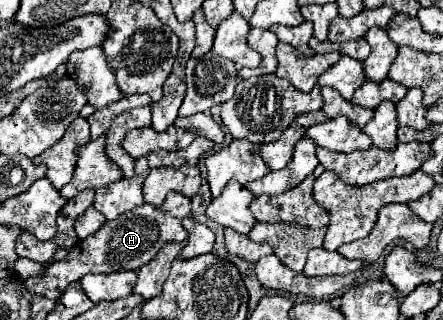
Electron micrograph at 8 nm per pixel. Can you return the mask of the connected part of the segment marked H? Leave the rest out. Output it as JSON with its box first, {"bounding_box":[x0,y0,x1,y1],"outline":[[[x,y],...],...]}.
{"bounding_box":[24,191,190,299],"outline":[[[170,191],[168,197],[160,207],[150,207],[148,203],[122,213],[114,221],[106,221],[94,235],[80,241],[72,251],[66,255],[66,259],[52,263],[42,275],[26,279],[24,285],[34,295],[44,295],[48,299],[58,299],[64,289],[80,281],[88,273],[114,273],[114,271],[138,271],[142,265],[146,265],[164,243],[170,241],[186,241],[188,231],[182,227],[182,219],[190,215],[190,199]]]}

